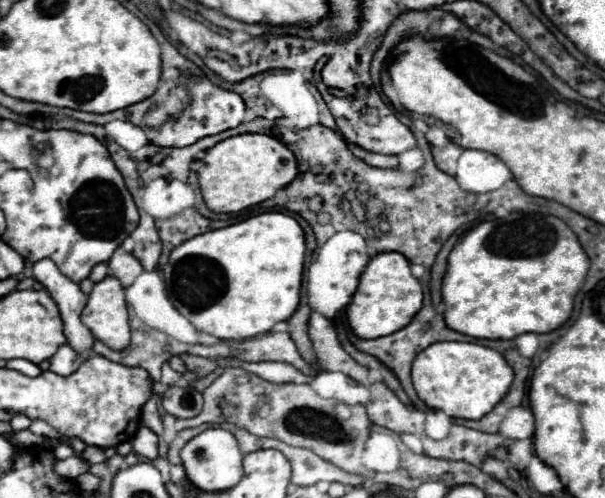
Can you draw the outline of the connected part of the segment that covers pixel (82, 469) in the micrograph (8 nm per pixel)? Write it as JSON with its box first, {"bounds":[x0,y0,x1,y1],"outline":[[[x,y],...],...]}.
{"bounds":[56,453,92,479],"outline":[[[74,453],[72,457],[56,463],[56,471],[64,477],[70,477],[70,479],[76,479],[78,475],[86,473],[90,467],[92,467],[92,463],[88,463],[82,453]]]}

